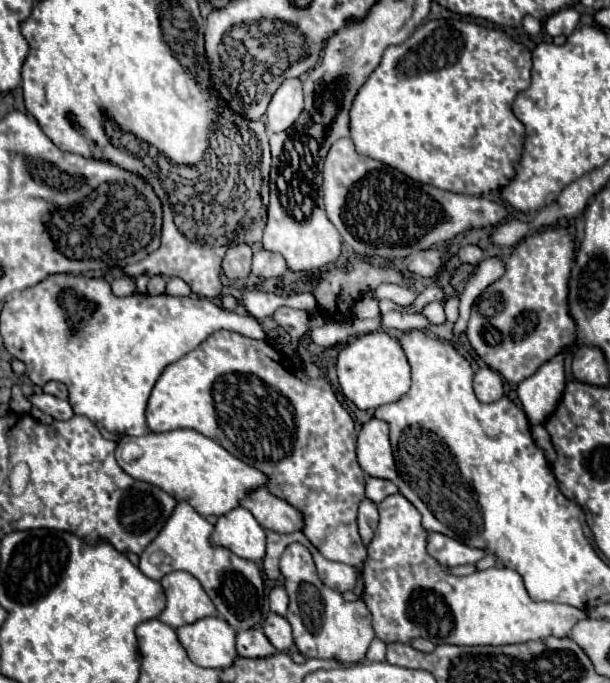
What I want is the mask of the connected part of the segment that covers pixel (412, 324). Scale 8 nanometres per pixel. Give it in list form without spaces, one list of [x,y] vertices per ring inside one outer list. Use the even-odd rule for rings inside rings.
[[[392,311],[382,316],[382,327],[394,328],[407,332],[410,330],[421,330],[428,327],[428,320],[419,314],[403,314]]]

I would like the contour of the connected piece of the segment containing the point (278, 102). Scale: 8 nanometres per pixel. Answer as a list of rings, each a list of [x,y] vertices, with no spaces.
[[[298,78],[284,80],[268,104],[268,112],[266,112],[268,130],[270,132],[288,130],[298,120],[302,106],[304,106],[302,82]]]

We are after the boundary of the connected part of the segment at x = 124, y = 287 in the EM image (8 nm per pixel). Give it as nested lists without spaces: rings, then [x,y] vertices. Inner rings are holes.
[[[128,276],[116,278],[114,280],[114,294],[116,296],[132,296],[132,294],[138,294],[136,280],[134,278],[128,278]]]

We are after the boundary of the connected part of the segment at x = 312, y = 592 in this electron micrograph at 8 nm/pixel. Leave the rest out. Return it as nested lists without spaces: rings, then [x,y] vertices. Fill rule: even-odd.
[[[290,544],[280,558],[280,574],[284,576],[284,588],[288,592],[288,622],[292,624],[294,644],[306,658],[338,660],[342,664],[364,662],[364,654],[374,640],[372,618],[362,600],[346,602],[340,592],[330,590],[320,582],[312,554],[302,544]]]

